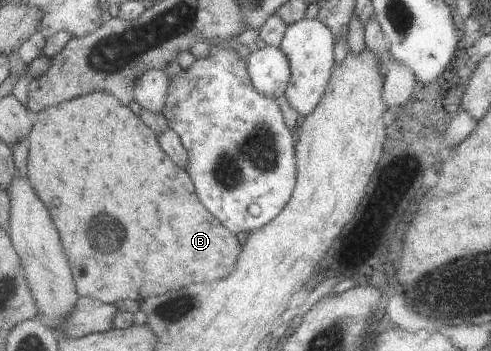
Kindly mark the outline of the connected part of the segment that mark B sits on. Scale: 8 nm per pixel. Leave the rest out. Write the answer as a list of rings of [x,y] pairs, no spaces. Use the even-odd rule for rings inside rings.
[[[105,91],[87,95],[81,94],[81,97],[41,110],[33,118],[34,128],[29,137],[31,140],[31,157],[29,157],[28,175],[35,185],[37,193],[39,193],[39,197],[43,197],[43,203],[51,209],[51,217],[55,217],[55,225],[63,237],[63,249],[69,257],[69,265],[73,269],[75,285],[80,296],[94,297],[108,304],[116,304],[121,300],[133,300],[140,303],[145,299],[155,297],[155,295],[161,296],[179,291],[179,289],[189,287],[189,285],[221,281],[235,271],[237,257],[241,255],[239,236],[227,229],[227,226],[223,225],[222,221],[219,221],[201,203],[201,199],[195,193],[195,185],[189,177],[189,172],[183,171],[175,161],[171,161],[171,157],[161,149],[157,135],[149,129],[146,123],[141,121],[141,116],[135,115],[129,107],[123,107],[123,103],[117,97],[113,97]]]

